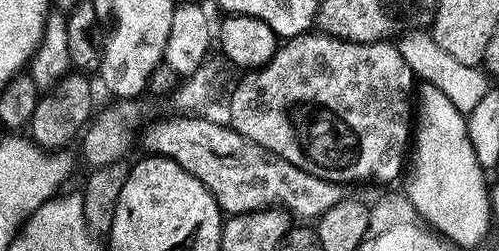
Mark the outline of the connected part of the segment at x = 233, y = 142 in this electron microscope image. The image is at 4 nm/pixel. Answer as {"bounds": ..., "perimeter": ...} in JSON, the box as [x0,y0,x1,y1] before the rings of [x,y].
{"bounds":[140,113,344,221],"perimeter":[[[174,113],[171,116],[171,119],[158,119],[146,132],[143,130],[140,147],[143,147],[143,152],[176,161],[180,169],[188,169],[188,173],[192,173],[192,177],[199,179],[208,193],[212,193],[227,216],[270,209],[278,204],[295,220],[310,221],[344,198],[341,184],[326,182],[285,163],[279,155],[248,141],[248,137],[236,133],[225,122],[201,119],[203,116],[198,113]]]}

